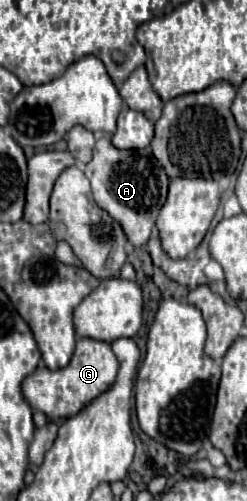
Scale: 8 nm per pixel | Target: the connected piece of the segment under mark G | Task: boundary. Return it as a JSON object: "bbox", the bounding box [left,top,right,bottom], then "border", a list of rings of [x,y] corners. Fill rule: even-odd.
{"bbox":[22,339,118,421],"border":[[[78,339],[76,351],[70,363],[58,371],[50,371],[40,363],[36,371],[22,381],[22,395],[32,409],[42,411],[48,419],[54,419],[54,421],[66,419],[76,415],[94,397],[110,389],[112,383],[116,381],[116,375],[118,375],[118,361],[112,349],[108,347],[108,343],[96,341],[96,339]]]}

